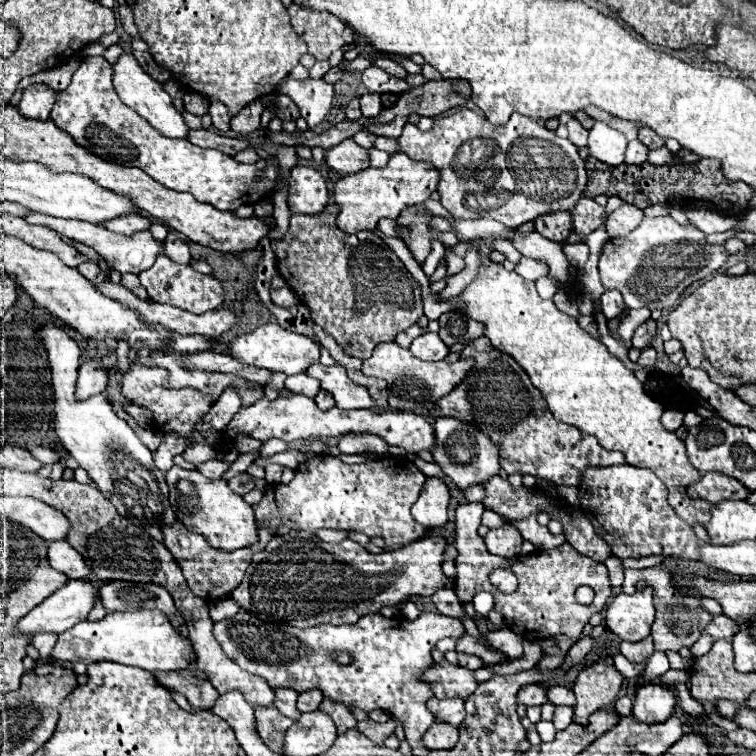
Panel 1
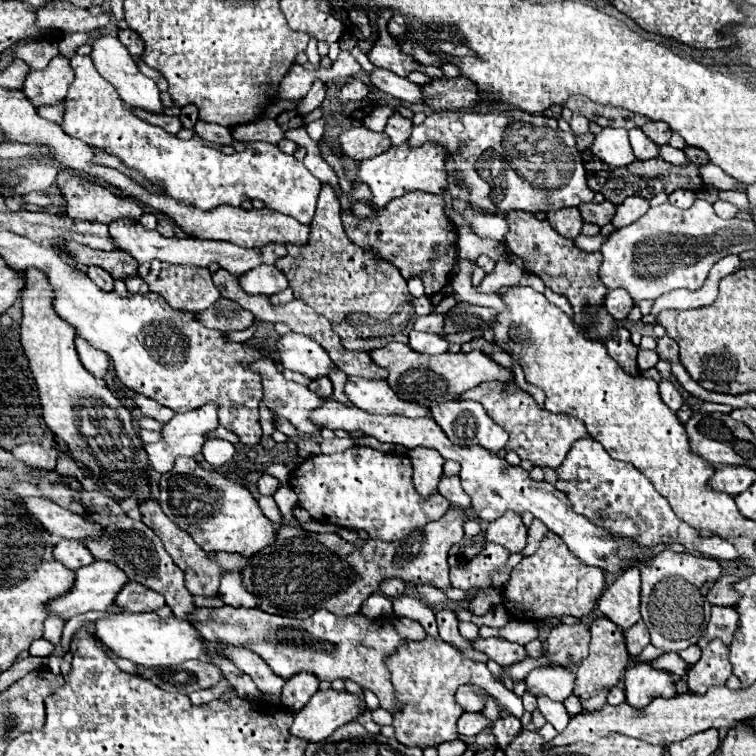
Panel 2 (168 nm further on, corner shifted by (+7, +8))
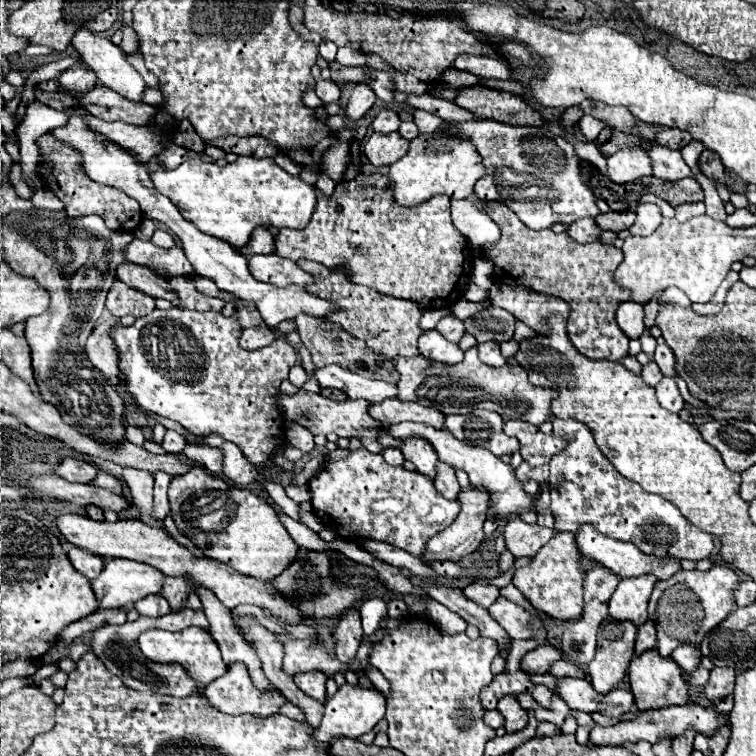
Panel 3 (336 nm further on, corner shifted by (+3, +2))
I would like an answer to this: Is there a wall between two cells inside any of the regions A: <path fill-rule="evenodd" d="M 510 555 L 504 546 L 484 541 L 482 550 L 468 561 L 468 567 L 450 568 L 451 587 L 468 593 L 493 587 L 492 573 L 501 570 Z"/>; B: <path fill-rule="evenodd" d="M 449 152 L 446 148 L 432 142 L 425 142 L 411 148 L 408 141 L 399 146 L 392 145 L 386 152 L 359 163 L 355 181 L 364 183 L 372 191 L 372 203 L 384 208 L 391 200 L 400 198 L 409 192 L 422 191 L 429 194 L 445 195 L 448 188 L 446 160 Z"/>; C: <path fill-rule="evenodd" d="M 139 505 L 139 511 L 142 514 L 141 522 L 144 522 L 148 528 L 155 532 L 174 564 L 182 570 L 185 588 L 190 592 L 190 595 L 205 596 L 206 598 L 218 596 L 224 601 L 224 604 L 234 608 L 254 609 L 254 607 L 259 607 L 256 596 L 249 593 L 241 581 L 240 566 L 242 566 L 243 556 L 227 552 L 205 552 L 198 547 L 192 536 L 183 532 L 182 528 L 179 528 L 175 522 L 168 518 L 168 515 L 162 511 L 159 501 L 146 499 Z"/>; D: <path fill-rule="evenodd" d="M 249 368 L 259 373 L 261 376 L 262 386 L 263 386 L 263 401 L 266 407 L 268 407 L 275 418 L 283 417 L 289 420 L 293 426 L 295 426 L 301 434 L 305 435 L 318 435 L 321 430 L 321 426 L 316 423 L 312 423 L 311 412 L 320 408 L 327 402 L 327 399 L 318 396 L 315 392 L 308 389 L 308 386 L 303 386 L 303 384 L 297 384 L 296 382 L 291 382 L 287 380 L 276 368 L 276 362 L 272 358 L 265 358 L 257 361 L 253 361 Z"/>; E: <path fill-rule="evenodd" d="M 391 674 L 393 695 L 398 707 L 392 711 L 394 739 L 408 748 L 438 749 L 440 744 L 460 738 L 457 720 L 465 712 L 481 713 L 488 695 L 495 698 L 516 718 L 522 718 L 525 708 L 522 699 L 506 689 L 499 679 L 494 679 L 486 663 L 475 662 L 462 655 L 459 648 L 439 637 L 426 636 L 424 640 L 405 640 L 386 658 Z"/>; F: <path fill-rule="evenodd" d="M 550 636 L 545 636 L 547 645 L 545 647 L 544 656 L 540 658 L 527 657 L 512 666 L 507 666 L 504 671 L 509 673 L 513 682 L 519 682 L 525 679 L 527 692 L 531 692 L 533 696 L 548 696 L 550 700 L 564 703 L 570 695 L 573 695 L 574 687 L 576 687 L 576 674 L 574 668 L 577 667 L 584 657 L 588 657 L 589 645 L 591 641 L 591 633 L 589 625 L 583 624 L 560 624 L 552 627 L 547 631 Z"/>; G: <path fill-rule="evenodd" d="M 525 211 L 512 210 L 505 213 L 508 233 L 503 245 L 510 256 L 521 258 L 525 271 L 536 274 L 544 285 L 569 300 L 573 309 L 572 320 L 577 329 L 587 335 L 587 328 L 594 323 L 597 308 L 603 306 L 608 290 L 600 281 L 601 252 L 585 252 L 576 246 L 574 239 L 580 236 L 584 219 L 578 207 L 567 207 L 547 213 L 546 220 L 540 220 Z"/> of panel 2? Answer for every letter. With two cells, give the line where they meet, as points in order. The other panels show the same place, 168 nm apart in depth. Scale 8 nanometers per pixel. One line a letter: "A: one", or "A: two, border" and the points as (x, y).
A: one
B: one
C: two, border (240, 570), (225, 570), (221, 574), (218, 595)
D: one
E: two, border (488, 694), (473, 684), (463, 684), (455, 692), (454, 698), (464, 710)
F: two, border (573, 669), (557, 664), (535, 667), (525, 679)
G: two, border (547, 218), (547, 221), (559, 233), (573, 239)

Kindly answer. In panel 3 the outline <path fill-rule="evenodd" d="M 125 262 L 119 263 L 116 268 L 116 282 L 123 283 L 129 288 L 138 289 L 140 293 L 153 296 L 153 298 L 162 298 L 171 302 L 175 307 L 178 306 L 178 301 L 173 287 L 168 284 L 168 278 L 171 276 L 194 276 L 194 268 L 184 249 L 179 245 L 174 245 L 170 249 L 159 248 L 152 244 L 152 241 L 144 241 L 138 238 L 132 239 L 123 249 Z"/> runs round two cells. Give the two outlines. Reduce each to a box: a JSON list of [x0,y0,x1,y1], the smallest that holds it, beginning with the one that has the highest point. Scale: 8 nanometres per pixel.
[[123,237,195,277],[116,262,178,307]]

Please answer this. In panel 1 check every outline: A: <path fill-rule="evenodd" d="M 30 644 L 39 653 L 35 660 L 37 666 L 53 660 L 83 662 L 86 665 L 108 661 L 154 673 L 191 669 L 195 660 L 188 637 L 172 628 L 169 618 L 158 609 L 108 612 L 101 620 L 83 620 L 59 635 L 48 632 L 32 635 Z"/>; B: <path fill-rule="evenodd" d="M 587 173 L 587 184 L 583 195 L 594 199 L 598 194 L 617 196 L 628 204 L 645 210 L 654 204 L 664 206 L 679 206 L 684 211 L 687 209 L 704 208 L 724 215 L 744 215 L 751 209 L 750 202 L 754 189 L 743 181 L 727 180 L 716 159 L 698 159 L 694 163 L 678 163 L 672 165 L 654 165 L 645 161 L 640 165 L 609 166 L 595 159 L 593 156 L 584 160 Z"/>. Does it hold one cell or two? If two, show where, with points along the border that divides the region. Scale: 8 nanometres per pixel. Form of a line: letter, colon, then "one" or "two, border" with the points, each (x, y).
A: two, border (58, 635), (52, 649), (48, 662)
B: one

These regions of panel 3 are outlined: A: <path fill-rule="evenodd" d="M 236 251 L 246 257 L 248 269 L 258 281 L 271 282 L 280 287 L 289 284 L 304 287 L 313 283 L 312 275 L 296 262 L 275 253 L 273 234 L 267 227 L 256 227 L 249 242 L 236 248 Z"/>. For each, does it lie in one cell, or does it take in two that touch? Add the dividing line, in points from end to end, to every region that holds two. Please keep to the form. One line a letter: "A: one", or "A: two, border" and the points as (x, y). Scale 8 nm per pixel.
A: two, border (274, 253), (254, 253), (247, 259)

